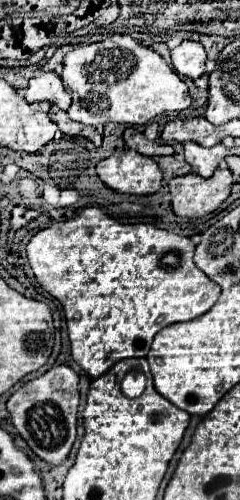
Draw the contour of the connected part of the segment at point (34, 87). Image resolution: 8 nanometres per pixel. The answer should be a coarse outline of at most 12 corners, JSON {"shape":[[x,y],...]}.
{"shape":[[38,71],[26,101],[70,107],[70,95],[58,73]]}

